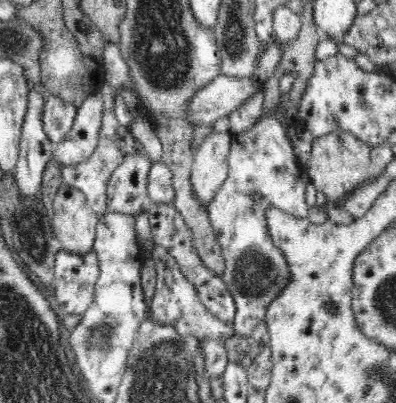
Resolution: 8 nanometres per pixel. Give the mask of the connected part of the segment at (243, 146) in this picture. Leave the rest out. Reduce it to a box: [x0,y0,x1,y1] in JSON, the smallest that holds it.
[207,106,309,337]

